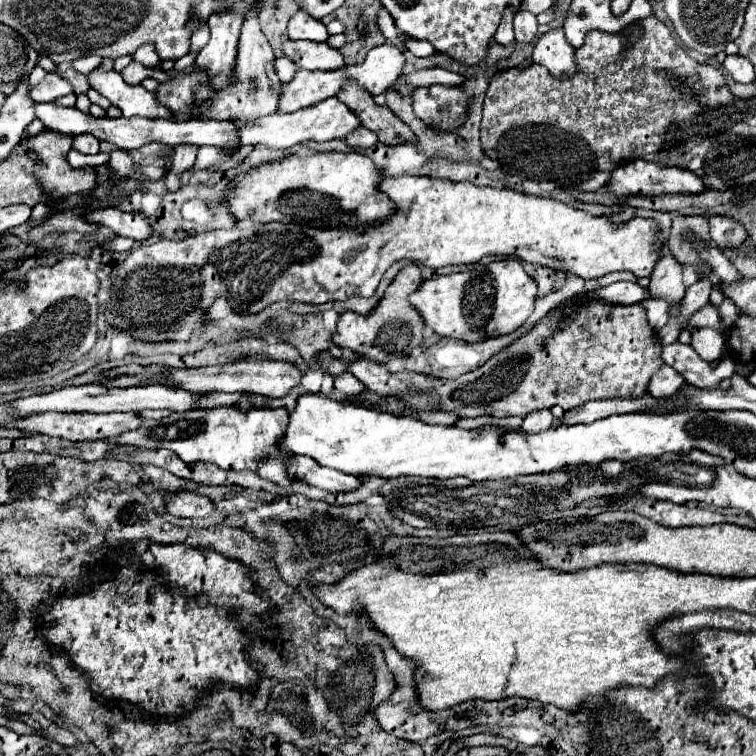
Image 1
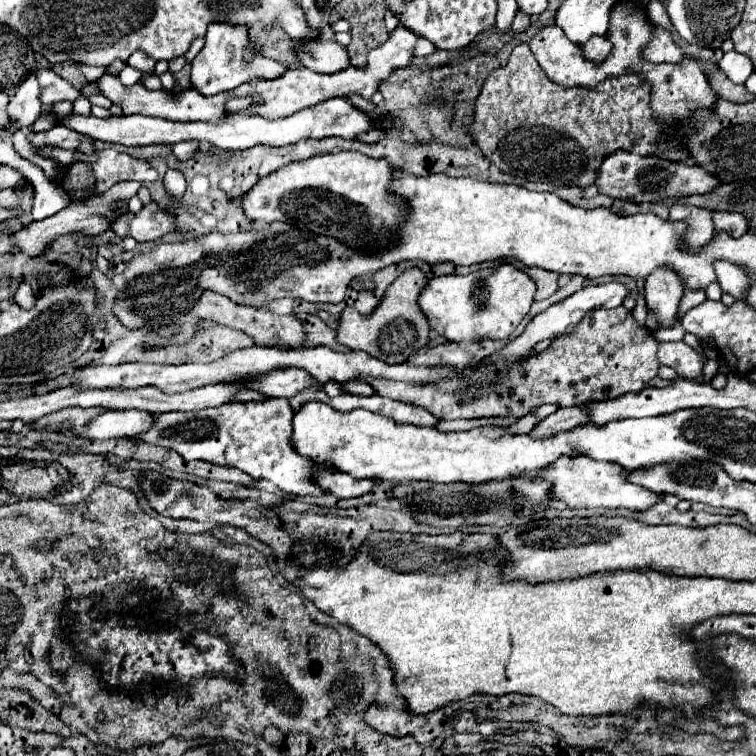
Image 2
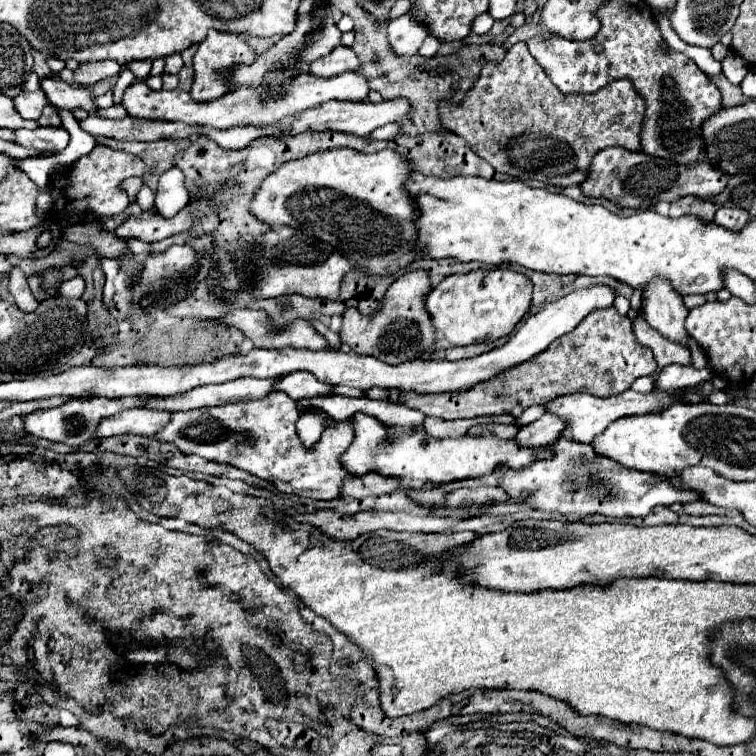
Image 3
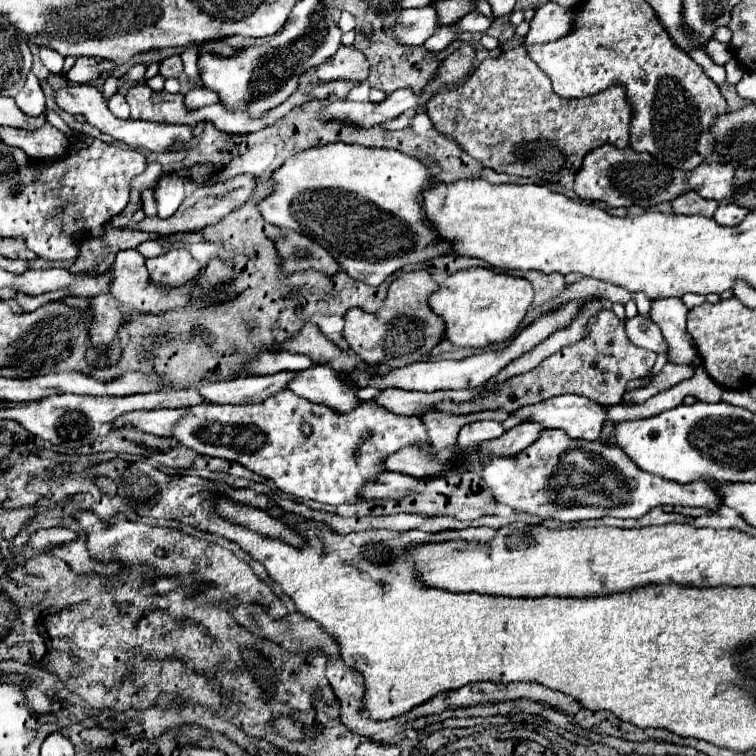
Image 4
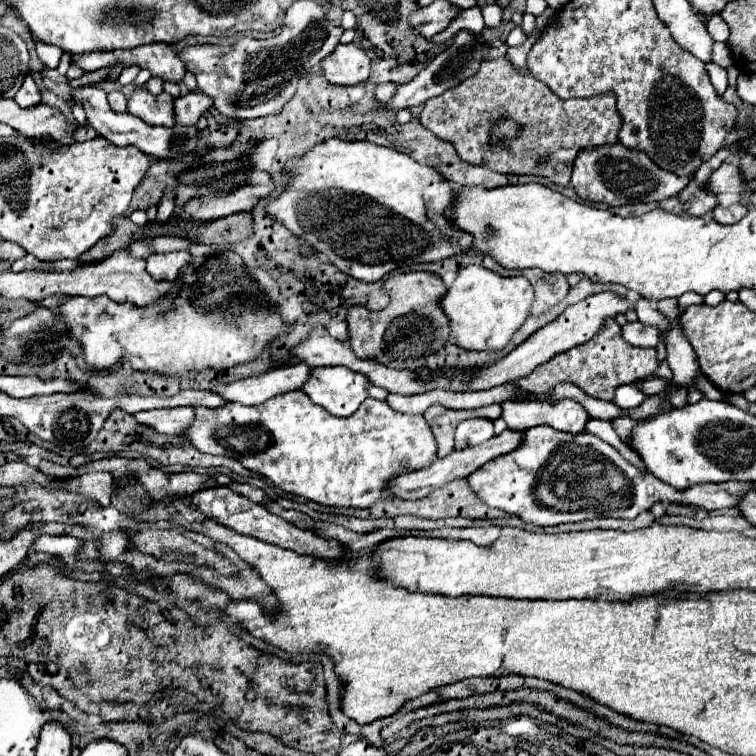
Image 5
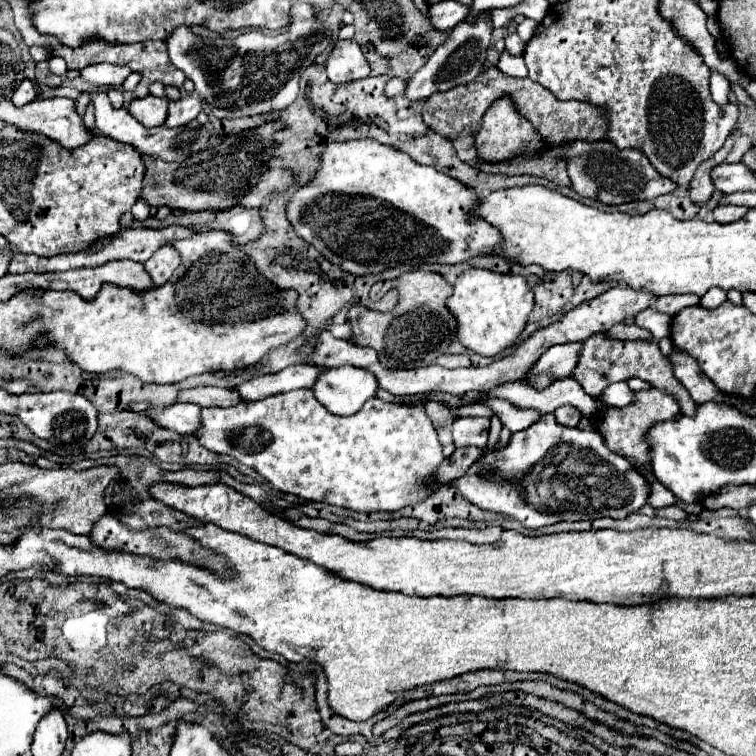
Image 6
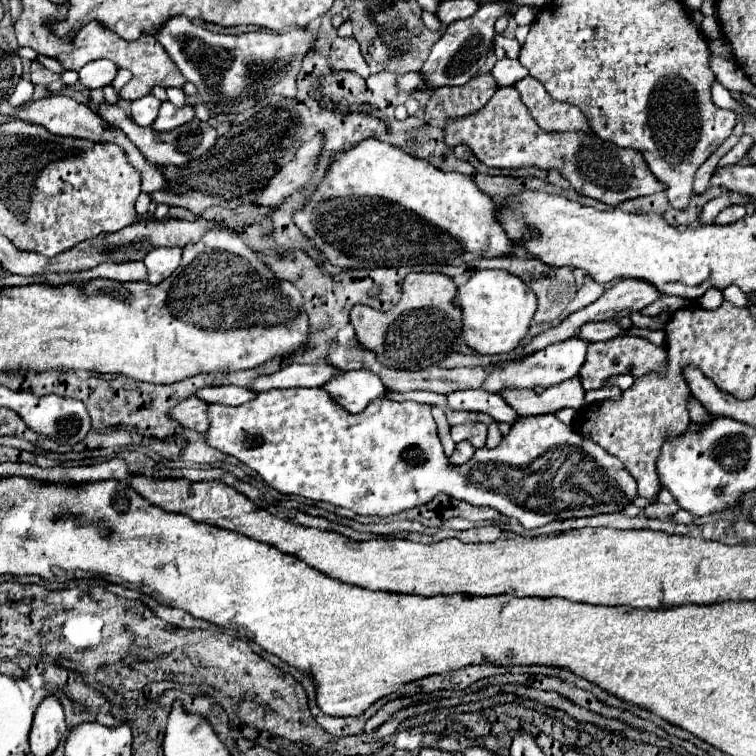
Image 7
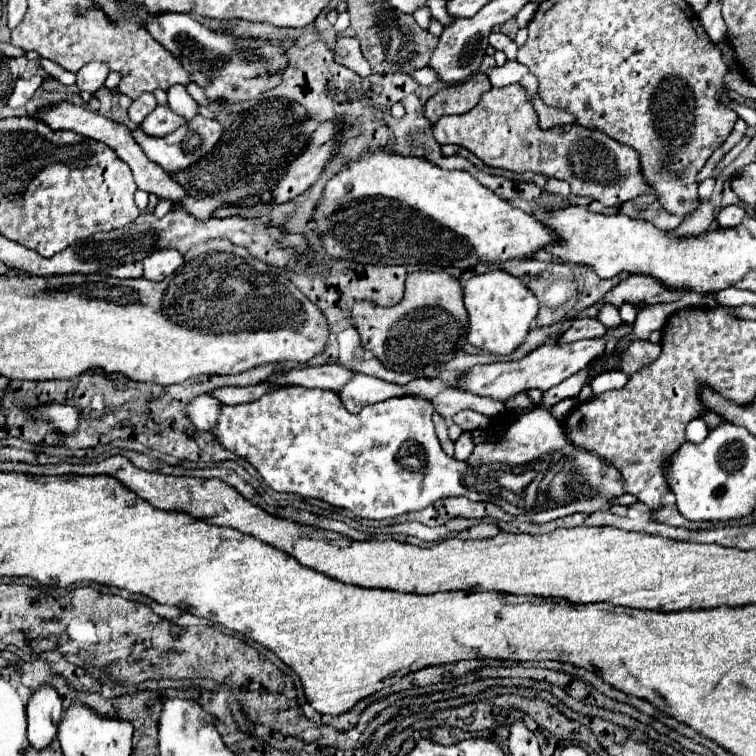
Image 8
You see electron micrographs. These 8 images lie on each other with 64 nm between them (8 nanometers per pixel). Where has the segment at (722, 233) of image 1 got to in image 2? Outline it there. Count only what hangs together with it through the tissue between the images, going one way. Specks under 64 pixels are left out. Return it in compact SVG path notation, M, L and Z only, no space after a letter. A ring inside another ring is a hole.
M716 212L714 214L714 234L728 232L734 238L740 238L748 230L748 222L744 216L736 216L736 212Z

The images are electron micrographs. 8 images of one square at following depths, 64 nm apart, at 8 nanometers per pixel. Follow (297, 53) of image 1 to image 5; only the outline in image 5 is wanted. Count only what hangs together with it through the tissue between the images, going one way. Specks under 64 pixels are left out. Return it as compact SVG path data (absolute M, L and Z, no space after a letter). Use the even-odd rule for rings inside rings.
M338 44L336 52L324 58L322 74L332 84L360 84L368 80L370 60L366 52L360 50L356 44Z

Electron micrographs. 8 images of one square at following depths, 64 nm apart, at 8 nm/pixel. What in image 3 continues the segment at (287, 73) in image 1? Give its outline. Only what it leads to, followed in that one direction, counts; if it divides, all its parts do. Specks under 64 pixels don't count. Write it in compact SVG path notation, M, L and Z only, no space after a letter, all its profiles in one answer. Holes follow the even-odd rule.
M210 30L206 40L200 44L198 52L194 54L192 60L192 96L196 100L216 100L220 96L224 96L230 90L230 84L226 80L226 74L236 68L236 66L248 66L256 60L256 52L246 44L246 36L244 34L230 34L230 32L222 32L222 30Z

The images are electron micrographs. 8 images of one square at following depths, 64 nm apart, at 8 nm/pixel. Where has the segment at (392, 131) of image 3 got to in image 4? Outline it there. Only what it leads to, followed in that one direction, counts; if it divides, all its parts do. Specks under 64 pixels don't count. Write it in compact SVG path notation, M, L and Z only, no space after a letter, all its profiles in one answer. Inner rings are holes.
M403 114L385 122L384 129L389 131L395 131L408 127L409 124L410 124L410 117L406 114Z

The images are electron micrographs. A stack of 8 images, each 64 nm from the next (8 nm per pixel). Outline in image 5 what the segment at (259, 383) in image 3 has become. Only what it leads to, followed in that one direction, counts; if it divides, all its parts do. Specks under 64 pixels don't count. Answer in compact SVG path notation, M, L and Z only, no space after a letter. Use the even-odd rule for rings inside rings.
M300 362L296 366L284 366L284 368L276 368L258 376L242 378L228 384L218 384L210 390L218 396L224 396L226 402L254 406L254 404L266 402L268 398L280 392L298 390L306 378L308 378L308 366Z

